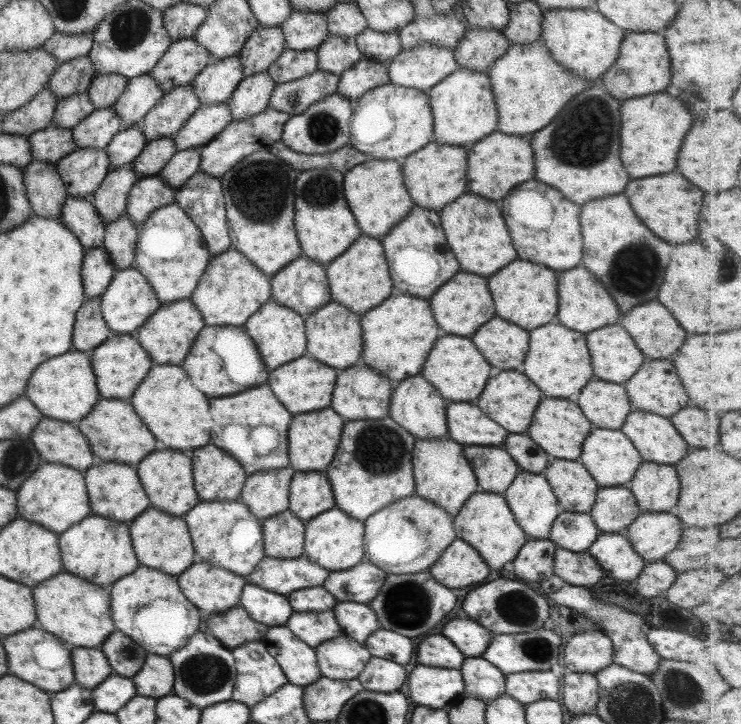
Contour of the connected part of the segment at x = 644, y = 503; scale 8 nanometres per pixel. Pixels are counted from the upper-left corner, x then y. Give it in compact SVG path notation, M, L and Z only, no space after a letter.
M642 461L627 485L641 512L673 512L679 497L679 482L673 466Z

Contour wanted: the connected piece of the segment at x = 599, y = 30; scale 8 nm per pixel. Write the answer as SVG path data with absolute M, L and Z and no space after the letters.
M593 7L542 11L540 42L553 60L575 77L595 80L618 58L625 31L606 20Z

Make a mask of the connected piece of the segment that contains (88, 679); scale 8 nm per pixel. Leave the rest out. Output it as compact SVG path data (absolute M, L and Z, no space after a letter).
M72 647L74 682L92 691L112 672L108 660L99 648Z

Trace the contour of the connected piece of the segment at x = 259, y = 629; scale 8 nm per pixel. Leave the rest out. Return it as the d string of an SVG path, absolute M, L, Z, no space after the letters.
M239 606L221 614L209 615L207 620L202 621L202 628L208 630L226 649L249 641L261 641L268 629L264 624L257 624Z

